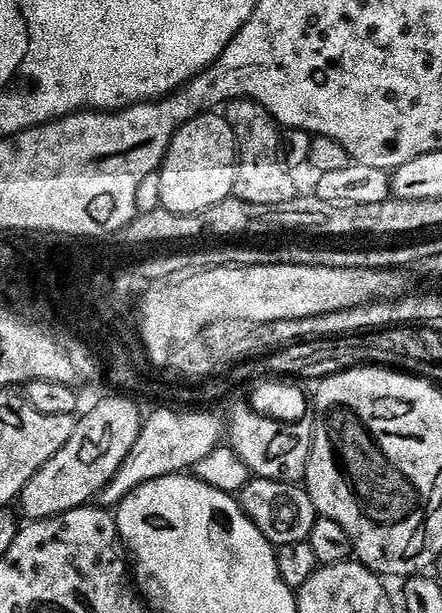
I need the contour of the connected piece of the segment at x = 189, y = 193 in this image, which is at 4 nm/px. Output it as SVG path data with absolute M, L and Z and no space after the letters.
M206 112L177 130L177 134L173 136L173 142L165 153L165 161L159 170L161 174L161 182L159 183L161 208L179 215L191 215L192 213L207 211L211 207L215 207L215 203L223 203L223 199L233 196L236 170L237 140L227 123L227 119L216 112Z

